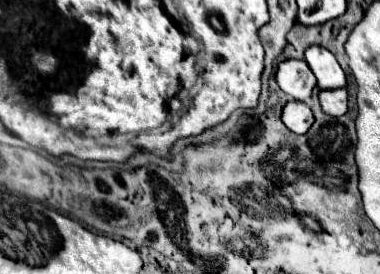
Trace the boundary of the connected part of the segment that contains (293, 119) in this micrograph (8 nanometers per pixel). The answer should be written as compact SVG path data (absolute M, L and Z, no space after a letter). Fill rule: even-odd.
M291 100L283 108L283 124L295 134L305 134L313 124L313 112L307 104Z

